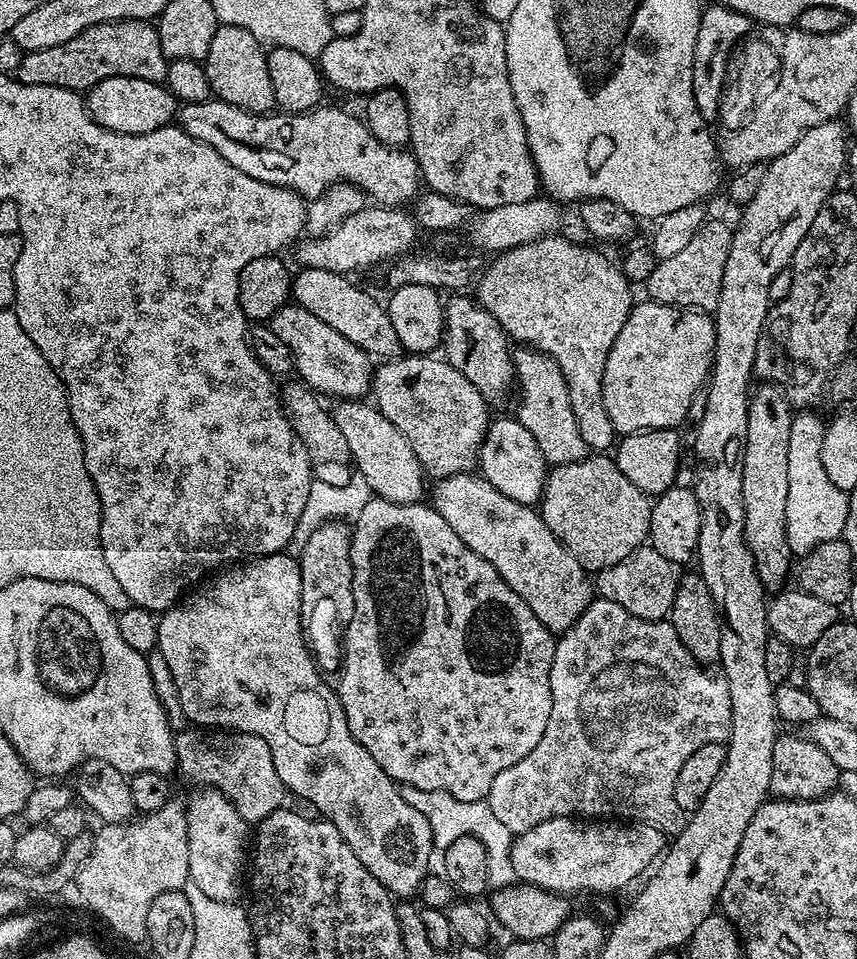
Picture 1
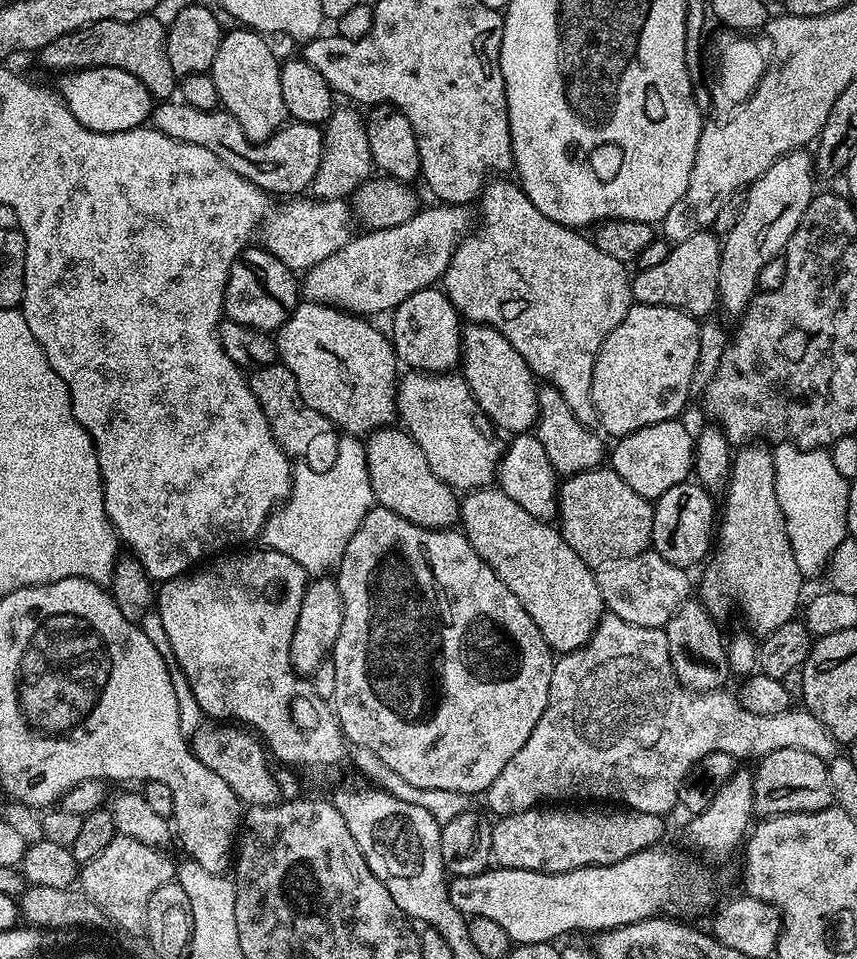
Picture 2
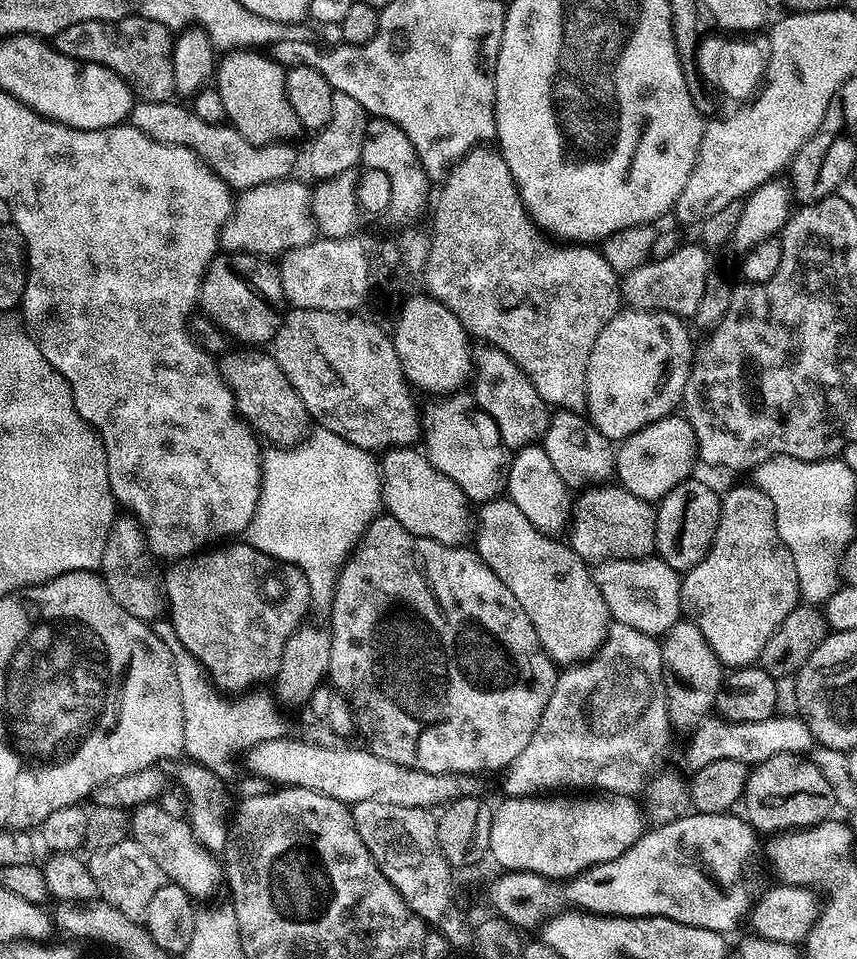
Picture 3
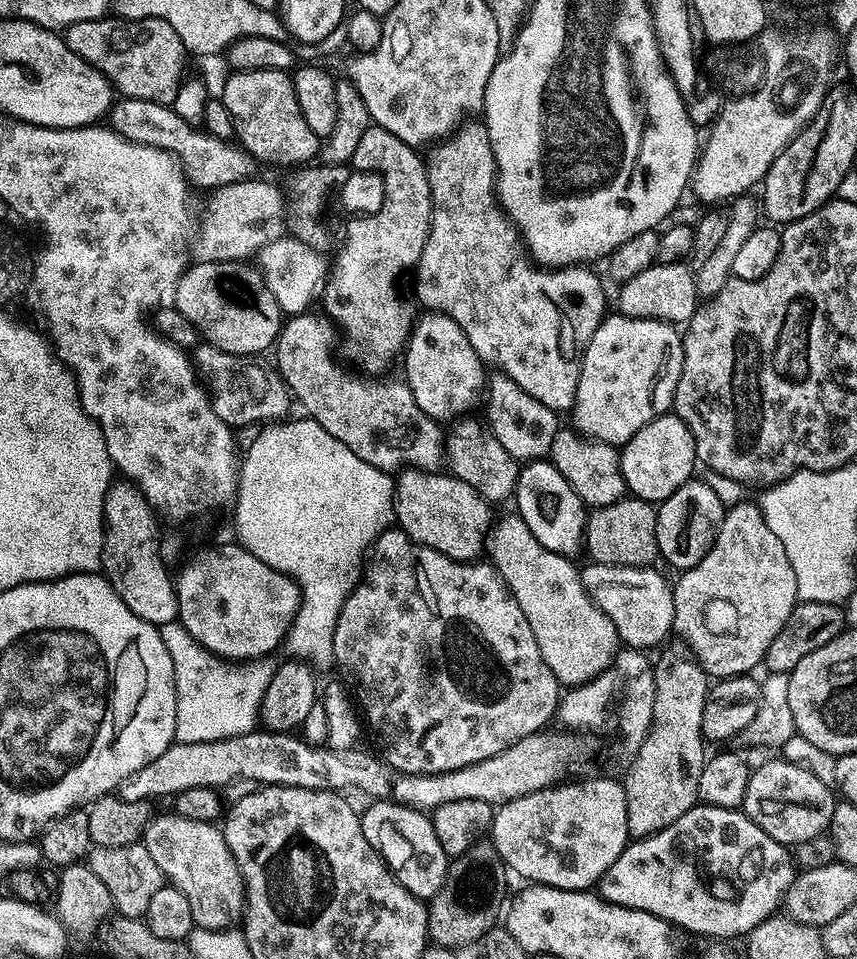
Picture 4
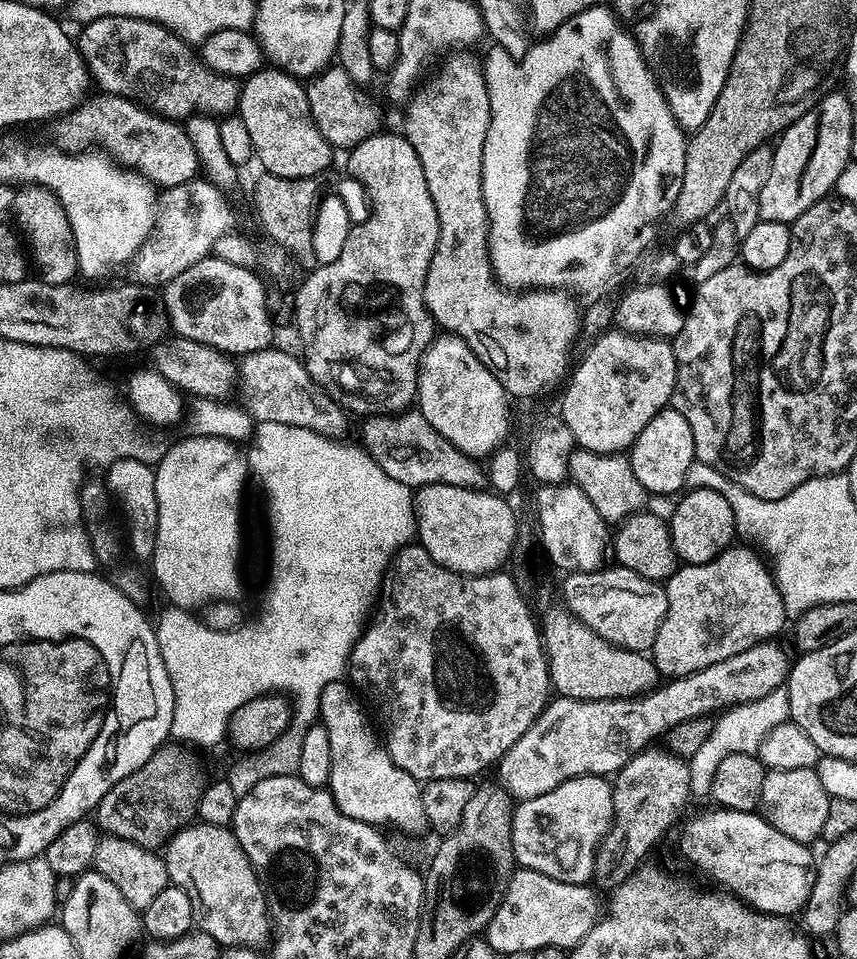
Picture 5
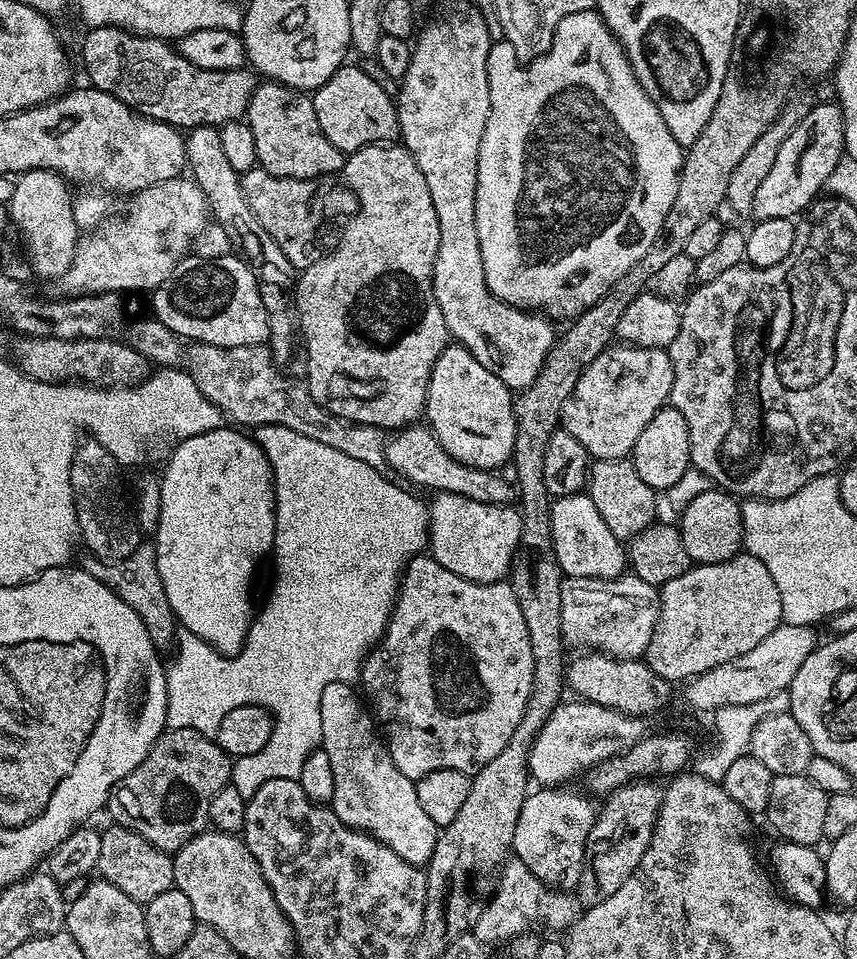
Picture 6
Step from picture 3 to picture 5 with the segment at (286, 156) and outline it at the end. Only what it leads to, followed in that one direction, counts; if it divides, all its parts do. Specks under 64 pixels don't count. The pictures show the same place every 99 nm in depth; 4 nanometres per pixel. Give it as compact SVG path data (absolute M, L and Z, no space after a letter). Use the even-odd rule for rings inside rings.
M89 95L72 112L59 117L56 126L55 143L59 147L65 150L88 150L95 146L117 163L133 172L141 172L160 190L182 186L182 182L197 179L200 172L200 159L194 146L190 146L190 138L186 138L183 123L167 120L121 96Z

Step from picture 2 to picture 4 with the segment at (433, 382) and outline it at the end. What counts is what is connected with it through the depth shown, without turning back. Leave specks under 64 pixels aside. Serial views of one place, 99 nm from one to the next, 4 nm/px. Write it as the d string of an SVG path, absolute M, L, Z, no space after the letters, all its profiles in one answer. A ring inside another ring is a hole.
M470 420L466 424L457 423L451 433L446 436L446 464L451 475L462 482L466 482L483 500L495 502L504 500L516 491L518 474L521 465L510 454L506 454L502 442L494 438L494 434L483 423L475 424Z

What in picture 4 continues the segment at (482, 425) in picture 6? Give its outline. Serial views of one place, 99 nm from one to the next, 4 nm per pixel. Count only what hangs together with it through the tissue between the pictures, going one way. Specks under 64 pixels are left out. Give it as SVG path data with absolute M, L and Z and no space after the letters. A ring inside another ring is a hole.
M424 314L417 319L402 354L403 364L403 379L414 394L414 402L431 420L455 421L460 418L455 416L470 411L485 395L486 365L470 346L470 338L462 334L462 326L449 316Z

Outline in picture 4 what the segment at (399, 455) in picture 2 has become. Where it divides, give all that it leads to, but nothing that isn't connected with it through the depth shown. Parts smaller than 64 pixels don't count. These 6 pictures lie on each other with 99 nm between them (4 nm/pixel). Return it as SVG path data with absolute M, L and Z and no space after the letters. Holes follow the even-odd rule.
M416 469L404 470L395 477L396 485L396 511L395 523L400 531L405 532L416 544L430 546L430 550L438 550L438 554L446 554L451 560L472 562L476 556L485 551L488 530L494 523L494 515L490 509L489 501L483 500L469 484L462 482L454 475L440 476L439 471L419 472Z

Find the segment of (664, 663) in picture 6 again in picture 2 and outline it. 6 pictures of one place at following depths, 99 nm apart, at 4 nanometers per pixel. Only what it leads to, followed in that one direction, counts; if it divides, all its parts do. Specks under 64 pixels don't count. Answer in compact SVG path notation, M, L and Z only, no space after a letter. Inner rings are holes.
M767 443L745 444L733 455L727 492L728 498L724 504L722 502L722 517L718 522L718 543L707 561L708 569L704 572L698 599L716 618L727 614L733 600L740 607L745 622L753 628L749 629L757 637L765 638L783 623L794 619L801 607L800 591L806 584L806 578L798 570L798 562L794 562L794 550L790 546L782 506L778 506L778 494L774 486L774 458L772 448Z

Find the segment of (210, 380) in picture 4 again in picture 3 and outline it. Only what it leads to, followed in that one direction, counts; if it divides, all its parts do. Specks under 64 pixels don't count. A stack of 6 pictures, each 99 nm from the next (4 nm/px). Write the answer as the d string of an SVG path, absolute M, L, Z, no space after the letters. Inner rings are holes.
M240 350L244 352L228 352L224 357L219 357L218 367L220 377L226 382L228 389L232 391L232 397L236 400L236 411L261 437L269 440L269 445L280 448L291 447L304 439L310 428L310 417L302 398L298 398L298 390L290 386L290 378L282 374L282 366L268 350Z

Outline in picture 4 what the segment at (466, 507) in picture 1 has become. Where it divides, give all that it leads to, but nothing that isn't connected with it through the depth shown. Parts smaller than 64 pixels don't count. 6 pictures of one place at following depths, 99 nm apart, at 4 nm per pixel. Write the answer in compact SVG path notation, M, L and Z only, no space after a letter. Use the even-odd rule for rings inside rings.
M518 514L504 516L495 521L488 530L486 556L500 571L500 577L514 594L518 606L522 606L522 614L526 614L526 622L530 622L530 631L534 634L534 642L538 642L538 650L542 654L542 662L550 666L554 678L562 686L579 686L588 684L596 676L611 667L616 655L621 651L622 641L618 630L614 630L614 622L598 610L598 606L588 597L588 592L580 581L580 568L569 557L554 554L554 550L546 550L534 534L530 534L530 526Z

